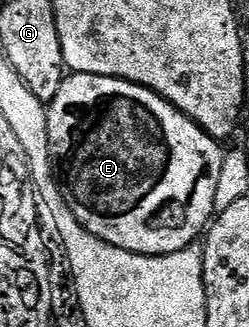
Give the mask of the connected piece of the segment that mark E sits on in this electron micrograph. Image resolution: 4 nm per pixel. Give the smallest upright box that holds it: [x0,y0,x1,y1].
[46,73,224,257]

